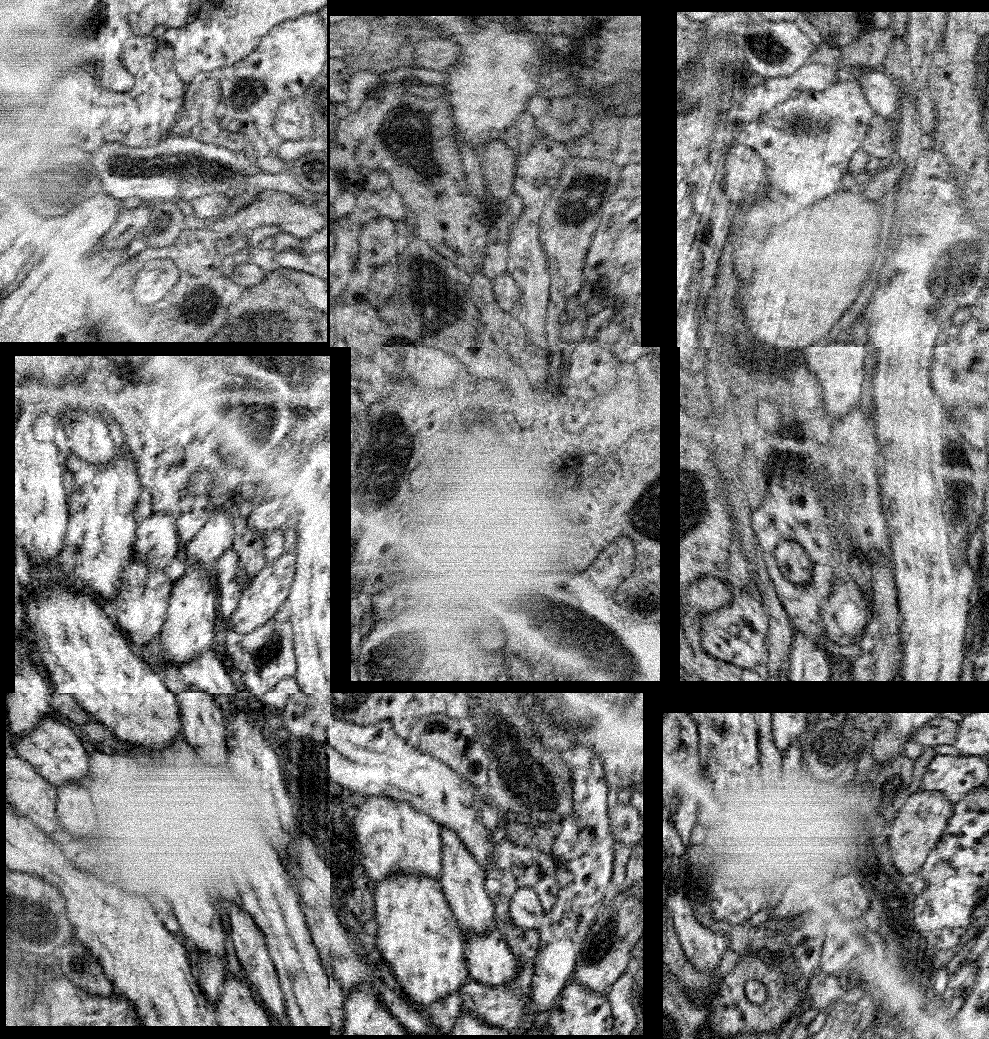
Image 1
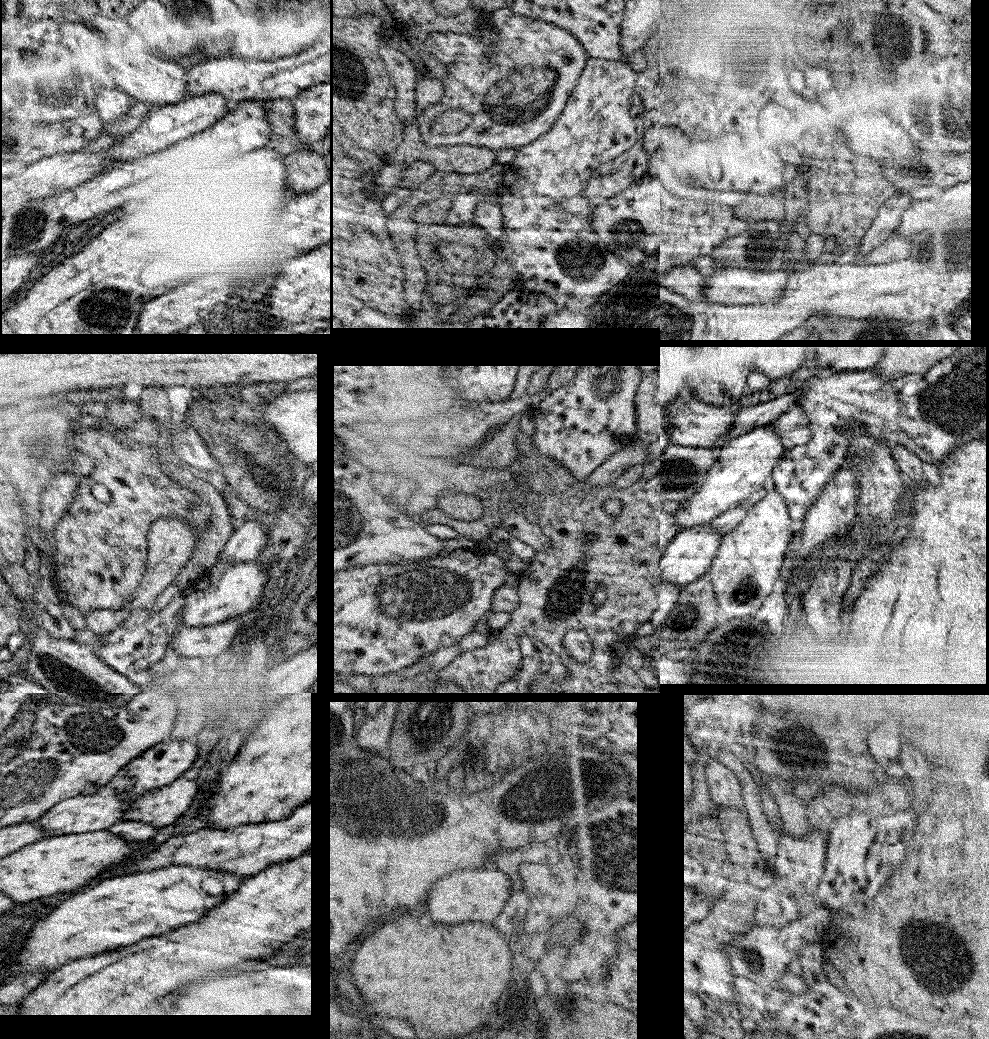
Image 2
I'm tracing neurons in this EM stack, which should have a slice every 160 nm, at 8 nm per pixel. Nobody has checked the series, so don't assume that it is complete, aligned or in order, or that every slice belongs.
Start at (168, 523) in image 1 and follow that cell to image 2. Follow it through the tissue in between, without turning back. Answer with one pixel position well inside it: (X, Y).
(111, 104)

